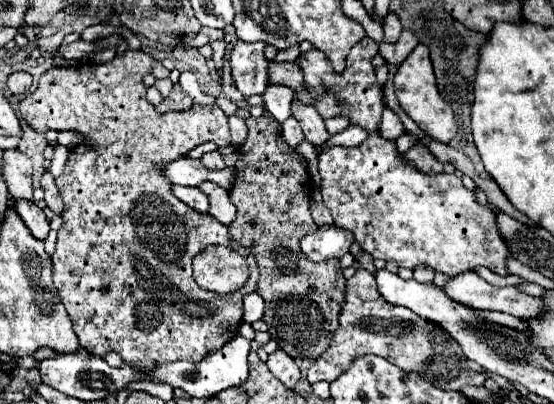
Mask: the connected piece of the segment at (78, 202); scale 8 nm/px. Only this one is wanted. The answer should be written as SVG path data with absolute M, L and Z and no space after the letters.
M127 50L123 56L115 56L105 64L83 62L69 68L49 68L39 78L37 90L25 96L19 104L19 114L37 132L77 130L95 142L93 146L71 150L69 162L57 178L65 210L61 214L63 226L59 228L57 250L51 256L53 284L65 302L65 310L79 342L91 354L105 356L117 352L125 362L133 362L141 368L153 368L173 360L199 362L207 354L219 350L237 334L243 316L241 298L243 294L253 292L253 282L257 282L253 280L253 274L249 274L249 280L241 290L235 290L233 294L213 294L201 290L193 280L191 260L209 244L225 244L243 254L249 272L257 264L251 250L229 236L225 224L217 222L211 214L201 214L181 204L173 196L171 184L163 178L161 166L165 162L185 156L191 148L203 142L229 146L231 134L227 114L217 106L195 104L189 112L159 114L147 100L147 86L143 84L143 78L153 70L155 62L157 60L143 50Z

